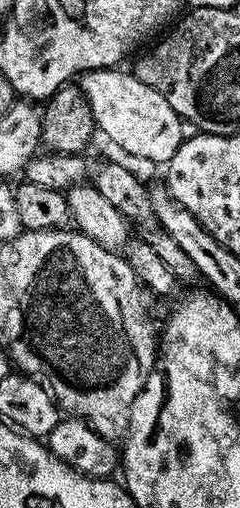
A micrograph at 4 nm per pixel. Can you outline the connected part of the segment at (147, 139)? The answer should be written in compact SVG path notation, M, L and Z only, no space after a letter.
M103 69L87 71L81 76L80 88L86 95L86 104L94 118L94 126L102 131L122 151L130 155L139 155L150 163L165 165L176 153L184 138L183 120L177 113L146 83L138 79L129 70Z

